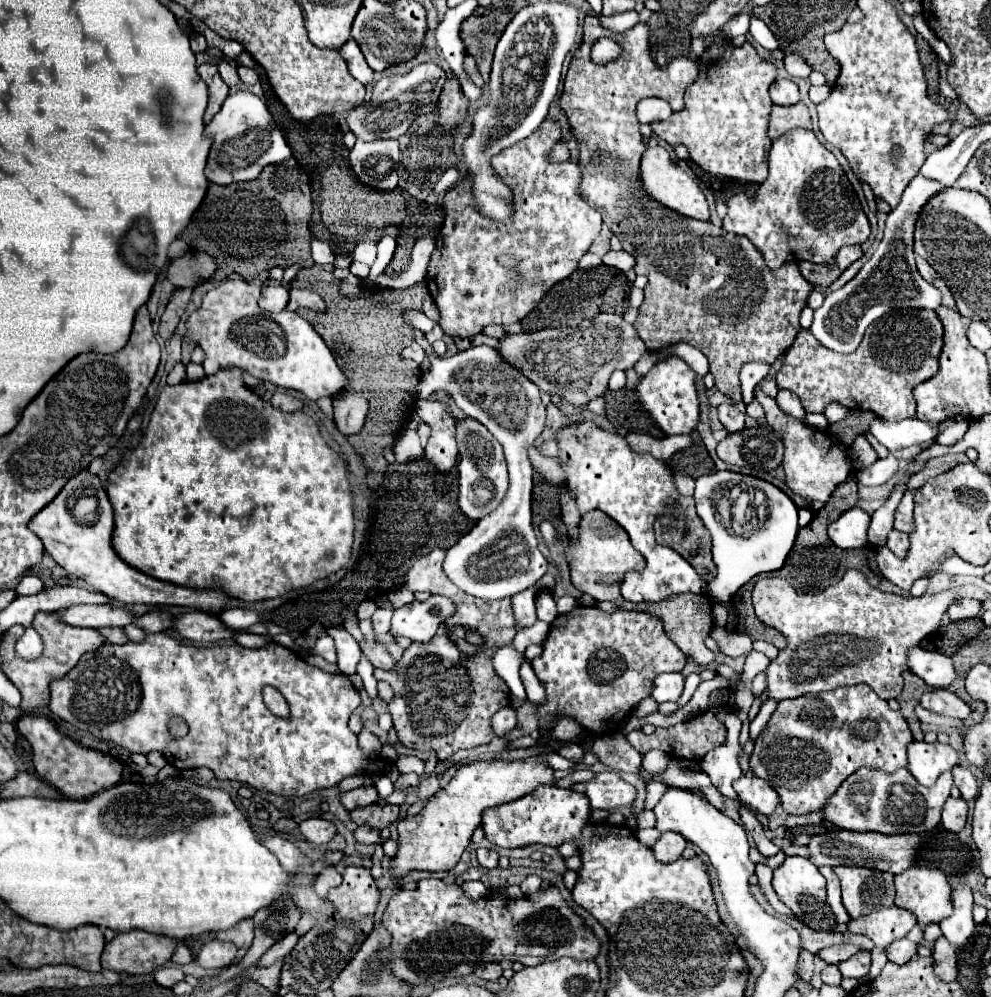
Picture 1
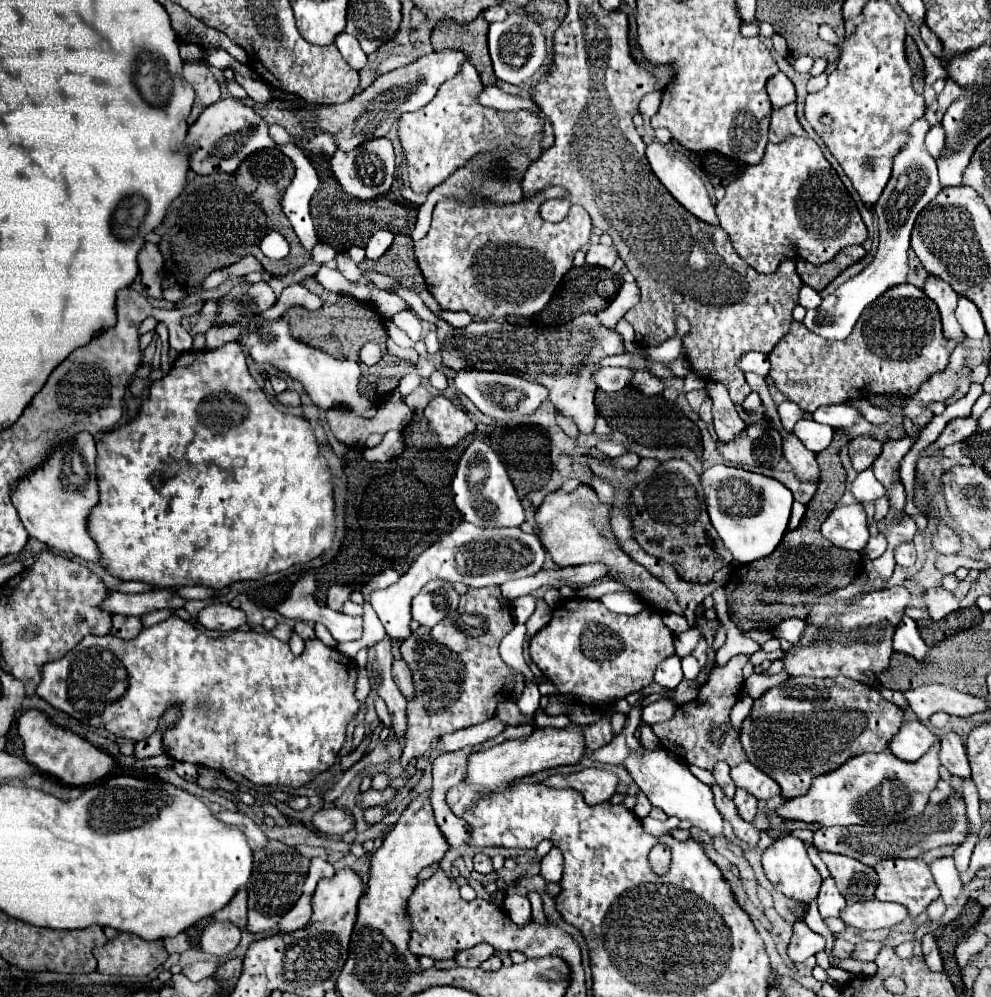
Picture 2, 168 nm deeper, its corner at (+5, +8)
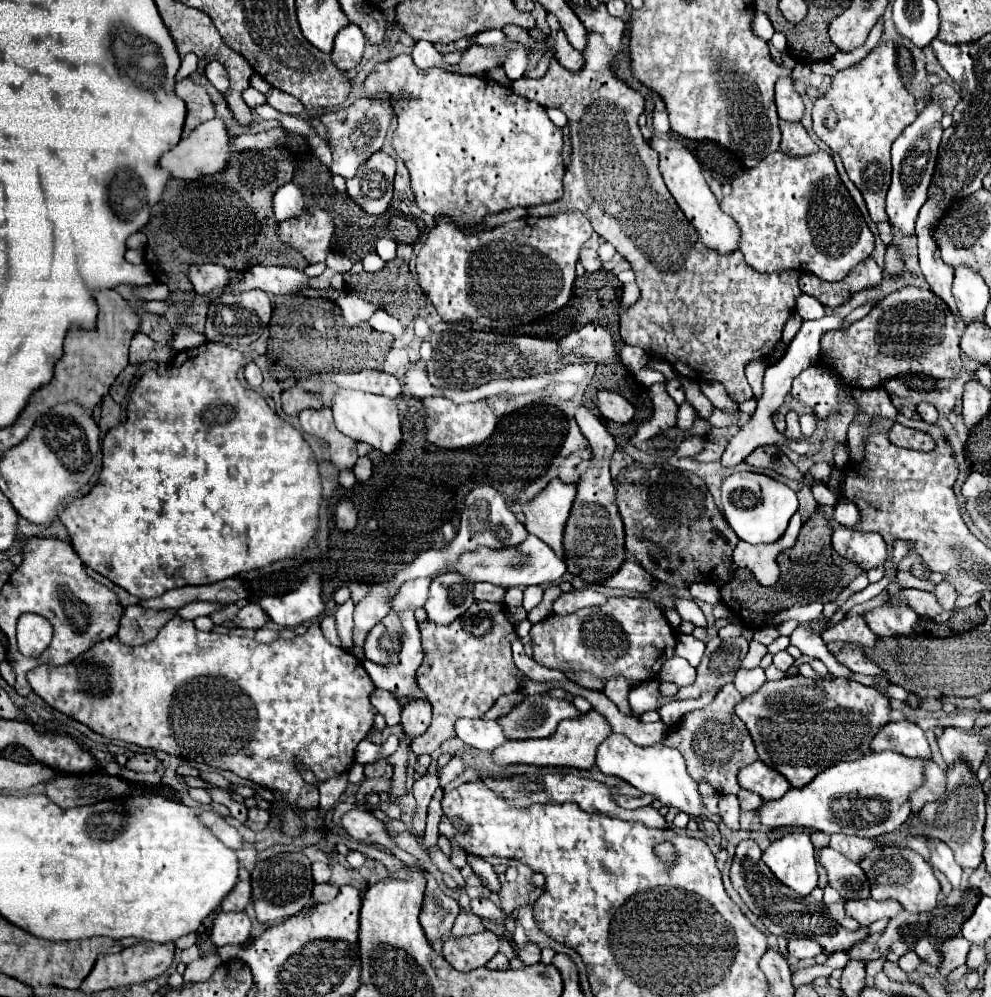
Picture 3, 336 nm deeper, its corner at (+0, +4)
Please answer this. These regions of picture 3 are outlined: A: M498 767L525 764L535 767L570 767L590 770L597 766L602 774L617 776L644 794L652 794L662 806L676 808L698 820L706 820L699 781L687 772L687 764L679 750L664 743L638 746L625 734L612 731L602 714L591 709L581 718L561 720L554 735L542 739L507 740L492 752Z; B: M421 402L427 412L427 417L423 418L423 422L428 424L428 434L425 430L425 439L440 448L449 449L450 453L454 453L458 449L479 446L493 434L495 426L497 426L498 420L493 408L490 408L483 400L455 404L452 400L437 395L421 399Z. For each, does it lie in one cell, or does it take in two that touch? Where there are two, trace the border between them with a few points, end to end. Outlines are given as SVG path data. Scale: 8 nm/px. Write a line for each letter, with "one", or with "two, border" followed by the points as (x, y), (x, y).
A: two, border (612, 731), (596, 747), (595, 765)
B: one

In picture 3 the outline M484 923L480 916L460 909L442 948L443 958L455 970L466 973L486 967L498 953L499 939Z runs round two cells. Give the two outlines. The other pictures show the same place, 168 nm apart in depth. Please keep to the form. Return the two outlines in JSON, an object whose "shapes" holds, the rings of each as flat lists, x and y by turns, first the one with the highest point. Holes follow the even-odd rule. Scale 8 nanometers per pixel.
{"shapes":[[[460,909,450,931,451,938,470,937,473,934,486,933,489,930,484,923,485,921,480,916]],[[490,931,470,937,448,937,443,943,443,958,464,973,486,967,499,951,499,939]]]}

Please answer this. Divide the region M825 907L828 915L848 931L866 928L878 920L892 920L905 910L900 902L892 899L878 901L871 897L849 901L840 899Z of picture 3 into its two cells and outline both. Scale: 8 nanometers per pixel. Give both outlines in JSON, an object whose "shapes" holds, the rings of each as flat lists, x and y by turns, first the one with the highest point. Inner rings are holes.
{"shapes":[[[871,897,845,901,844,909,846,915,856,920,863,928,878,920,892,920,905,910,900,902,892,899,878,901]],[[840,899,834,903,825,905,828,915,834,921,838,922,838,925,842,926,844,929,848,931,856,931,860,929,860,924,856,922,856,920,846,915,844,906,844,899]]]}

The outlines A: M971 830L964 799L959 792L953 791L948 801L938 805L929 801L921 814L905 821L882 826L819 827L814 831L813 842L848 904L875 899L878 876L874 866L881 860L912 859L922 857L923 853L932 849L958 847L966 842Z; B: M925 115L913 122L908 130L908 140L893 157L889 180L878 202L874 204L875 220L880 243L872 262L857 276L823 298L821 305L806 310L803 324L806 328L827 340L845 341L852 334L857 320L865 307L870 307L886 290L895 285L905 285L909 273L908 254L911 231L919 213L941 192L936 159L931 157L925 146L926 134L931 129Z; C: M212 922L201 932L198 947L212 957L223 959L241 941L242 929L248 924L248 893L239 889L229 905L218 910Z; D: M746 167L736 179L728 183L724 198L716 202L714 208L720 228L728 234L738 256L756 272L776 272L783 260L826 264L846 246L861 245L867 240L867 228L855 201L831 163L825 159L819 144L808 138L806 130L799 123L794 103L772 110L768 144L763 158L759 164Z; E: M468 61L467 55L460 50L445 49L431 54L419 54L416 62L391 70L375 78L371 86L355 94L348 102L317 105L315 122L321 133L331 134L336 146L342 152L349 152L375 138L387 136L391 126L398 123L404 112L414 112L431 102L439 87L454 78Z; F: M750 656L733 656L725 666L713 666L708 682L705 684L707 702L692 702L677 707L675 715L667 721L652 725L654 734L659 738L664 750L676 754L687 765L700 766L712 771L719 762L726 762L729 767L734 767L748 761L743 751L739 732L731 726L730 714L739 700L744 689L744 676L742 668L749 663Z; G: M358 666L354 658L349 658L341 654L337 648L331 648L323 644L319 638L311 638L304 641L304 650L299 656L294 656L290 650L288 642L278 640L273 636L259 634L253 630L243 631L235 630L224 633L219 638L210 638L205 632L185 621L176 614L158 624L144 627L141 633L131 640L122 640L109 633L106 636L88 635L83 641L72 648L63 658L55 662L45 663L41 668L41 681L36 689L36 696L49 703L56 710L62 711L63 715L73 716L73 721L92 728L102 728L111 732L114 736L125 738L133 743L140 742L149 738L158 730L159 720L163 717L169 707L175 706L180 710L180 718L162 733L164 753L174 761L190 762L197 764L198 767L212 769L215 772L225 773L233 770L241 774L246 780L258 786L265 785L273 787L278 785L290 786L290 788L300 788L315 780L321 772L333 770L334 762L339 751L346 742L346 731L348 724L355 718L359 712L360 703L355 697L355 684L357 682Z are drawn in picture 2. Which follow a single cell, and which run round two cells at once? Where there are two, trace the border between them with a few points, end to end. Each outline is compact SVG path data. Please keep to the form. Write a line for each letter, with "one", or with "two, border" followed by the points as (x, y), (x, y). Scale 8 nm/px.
A: two, border (819, 851), (843, 853), (873, 867)
B: one
C: two, border (213, 920), (231, 921), (241, 929)
D: two, border (807, 137), (790, 135), (778, 142), (768, 142)
E: one
F: one
G: one

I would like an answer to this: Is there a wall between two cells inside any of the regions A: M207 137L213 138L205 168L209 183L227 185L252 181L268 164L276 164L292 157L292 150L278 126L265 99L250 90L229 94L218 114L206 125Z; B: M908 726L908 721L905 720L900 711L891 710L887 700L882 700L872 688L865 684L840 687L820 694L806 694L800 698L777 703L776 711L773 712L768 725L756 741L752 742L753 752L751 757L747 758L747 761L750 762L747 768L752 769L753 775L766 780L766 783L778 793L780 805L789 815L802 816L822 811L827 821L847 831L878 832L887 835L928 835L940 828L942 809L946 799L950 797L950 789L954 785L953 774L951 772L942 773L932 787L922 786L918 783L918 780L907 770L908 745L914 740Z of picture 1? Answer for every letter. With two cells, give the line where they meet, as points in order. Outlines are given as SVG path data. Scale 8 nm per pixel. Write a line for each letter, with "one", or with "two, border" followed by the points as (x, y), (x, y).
A: one
B: two, border (906, 768), (901, 767), (890, 773), (881, 769), (860, 767), (837, 788), (822, 810)

